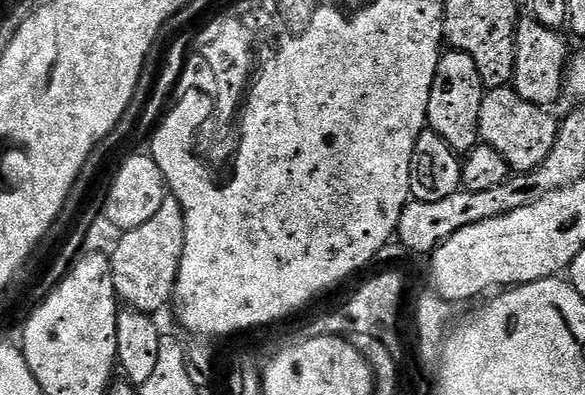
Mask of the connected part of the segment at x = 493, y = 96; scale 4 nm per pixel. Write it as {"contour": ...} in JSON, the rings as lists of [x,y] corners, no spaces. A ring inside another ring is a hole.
{"contour":[[[511,88],[488,90],[482,100],[482,112],[478,116],[480,142],[502,155],[509,171],[528,174],[542,165],[556,143],[558,122],[548,114],[551,113],[545,107],[522,100],[522,96],[518,96]]]}

